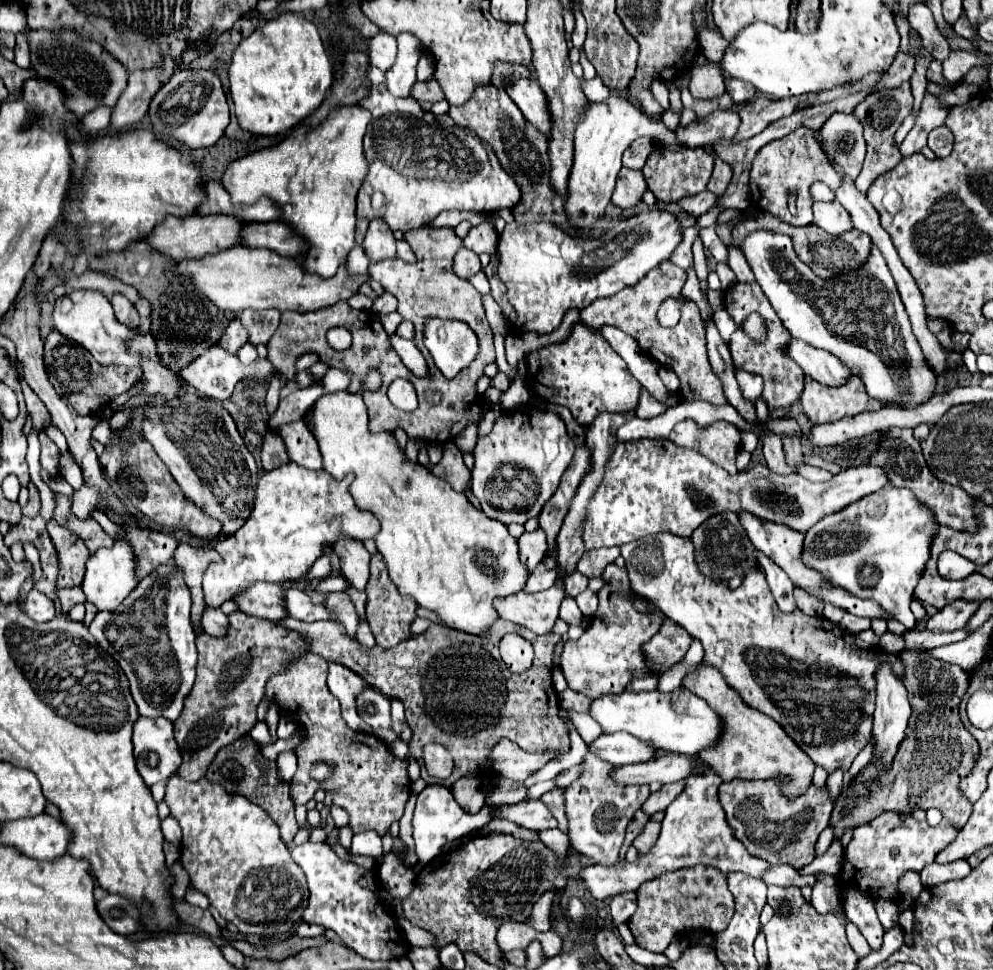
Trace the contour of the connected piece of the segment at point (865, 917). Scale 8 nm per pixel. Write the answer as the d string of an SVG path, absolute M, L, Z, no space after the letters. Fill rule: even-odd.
M849 889L843 893L845 897L845 913L847 917L859 927L861 935L867 939L871 951L879 951L883 945L883 935L885 929L881 927L875 907L873 907L873 899L857 889Z

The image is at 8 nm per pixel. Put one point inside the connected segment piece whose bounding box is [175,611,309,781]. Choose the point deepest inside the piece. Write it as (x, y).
(232, 672)

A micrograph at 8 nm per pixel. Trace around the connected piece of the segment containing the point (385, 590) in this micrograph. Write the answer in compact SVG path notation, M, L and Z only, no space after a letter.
M375 553L371 557L371 577L369 577L369 583L367 583L367 609L365 609L365 615L367 615L367 621L373 629L373 635L377 639L377 645L387 649L387 647L393 647L405 639L409 639L409 627L411 627L411 621L415 619L415 609L417 609L417 603L409 597L403 597L395 583L389 579L389 573L387 573L387 567L385 567L385 561L381 559L379 553Z

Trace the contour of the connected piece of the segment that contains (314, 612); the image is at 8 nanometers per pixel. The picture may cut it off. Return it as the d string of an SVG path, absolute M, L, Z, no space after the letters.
M299 589L287 591L287 611L293 619L307 621L307 623L333 619L333 615L325 607L325 603L313 603L311 597L305 591L299 591Z

